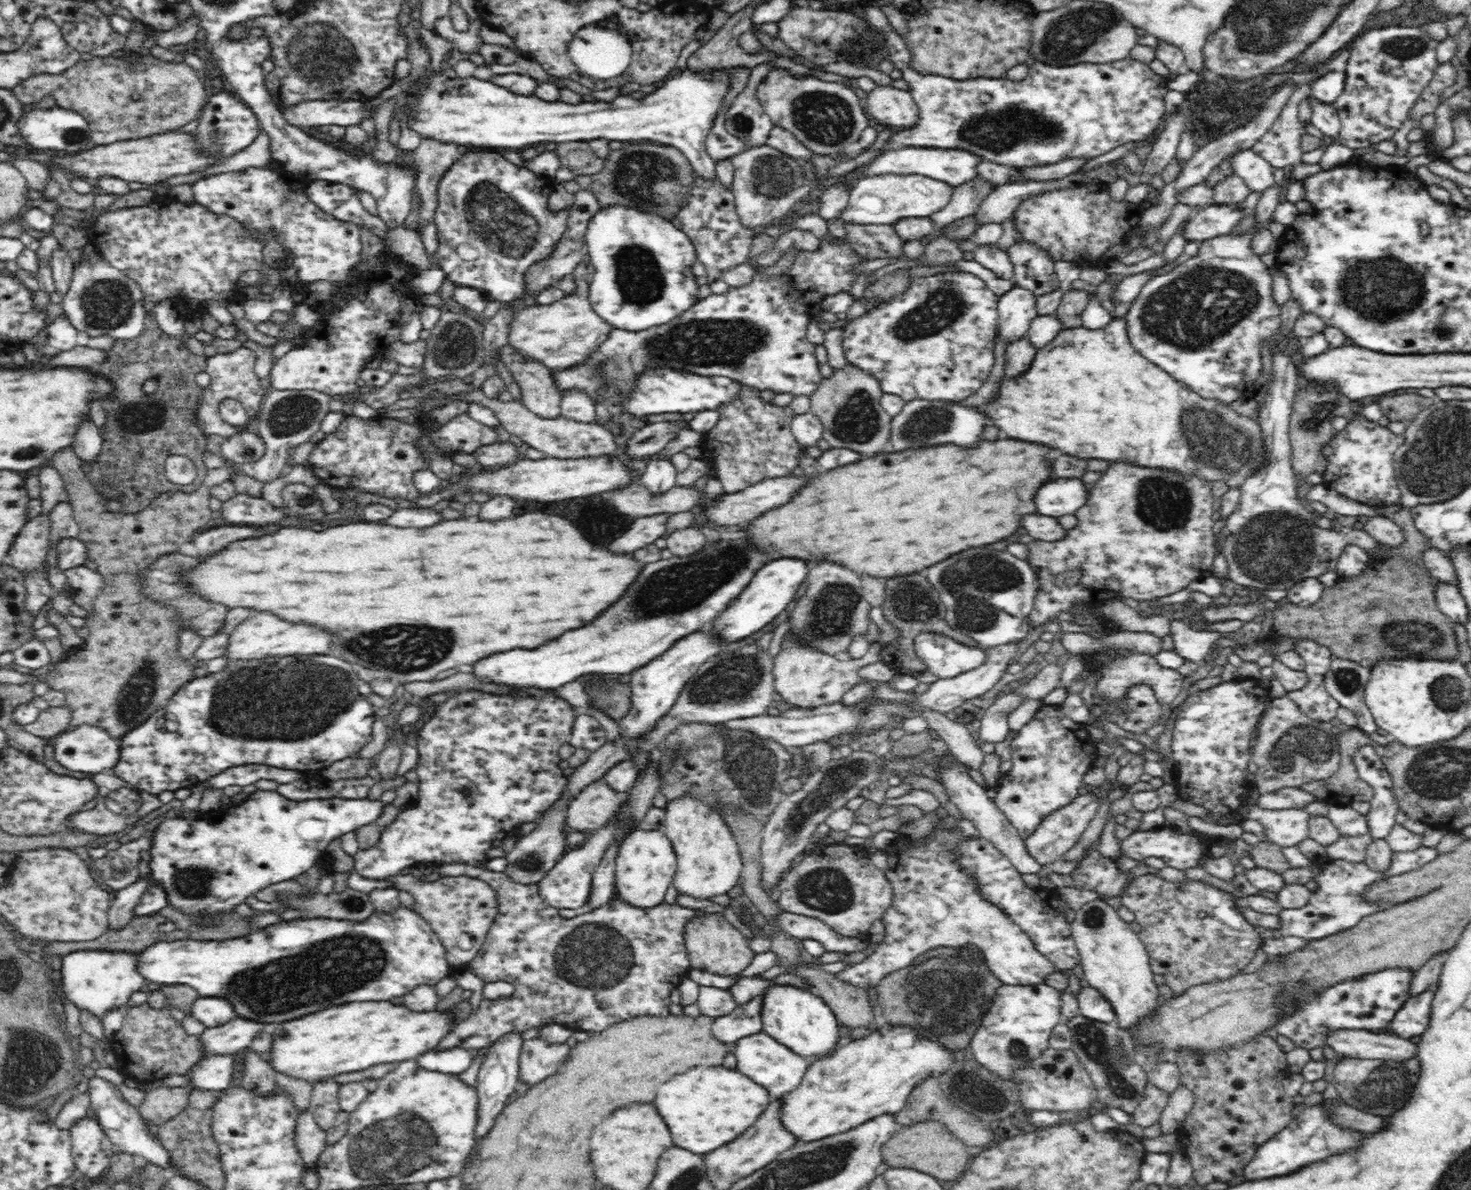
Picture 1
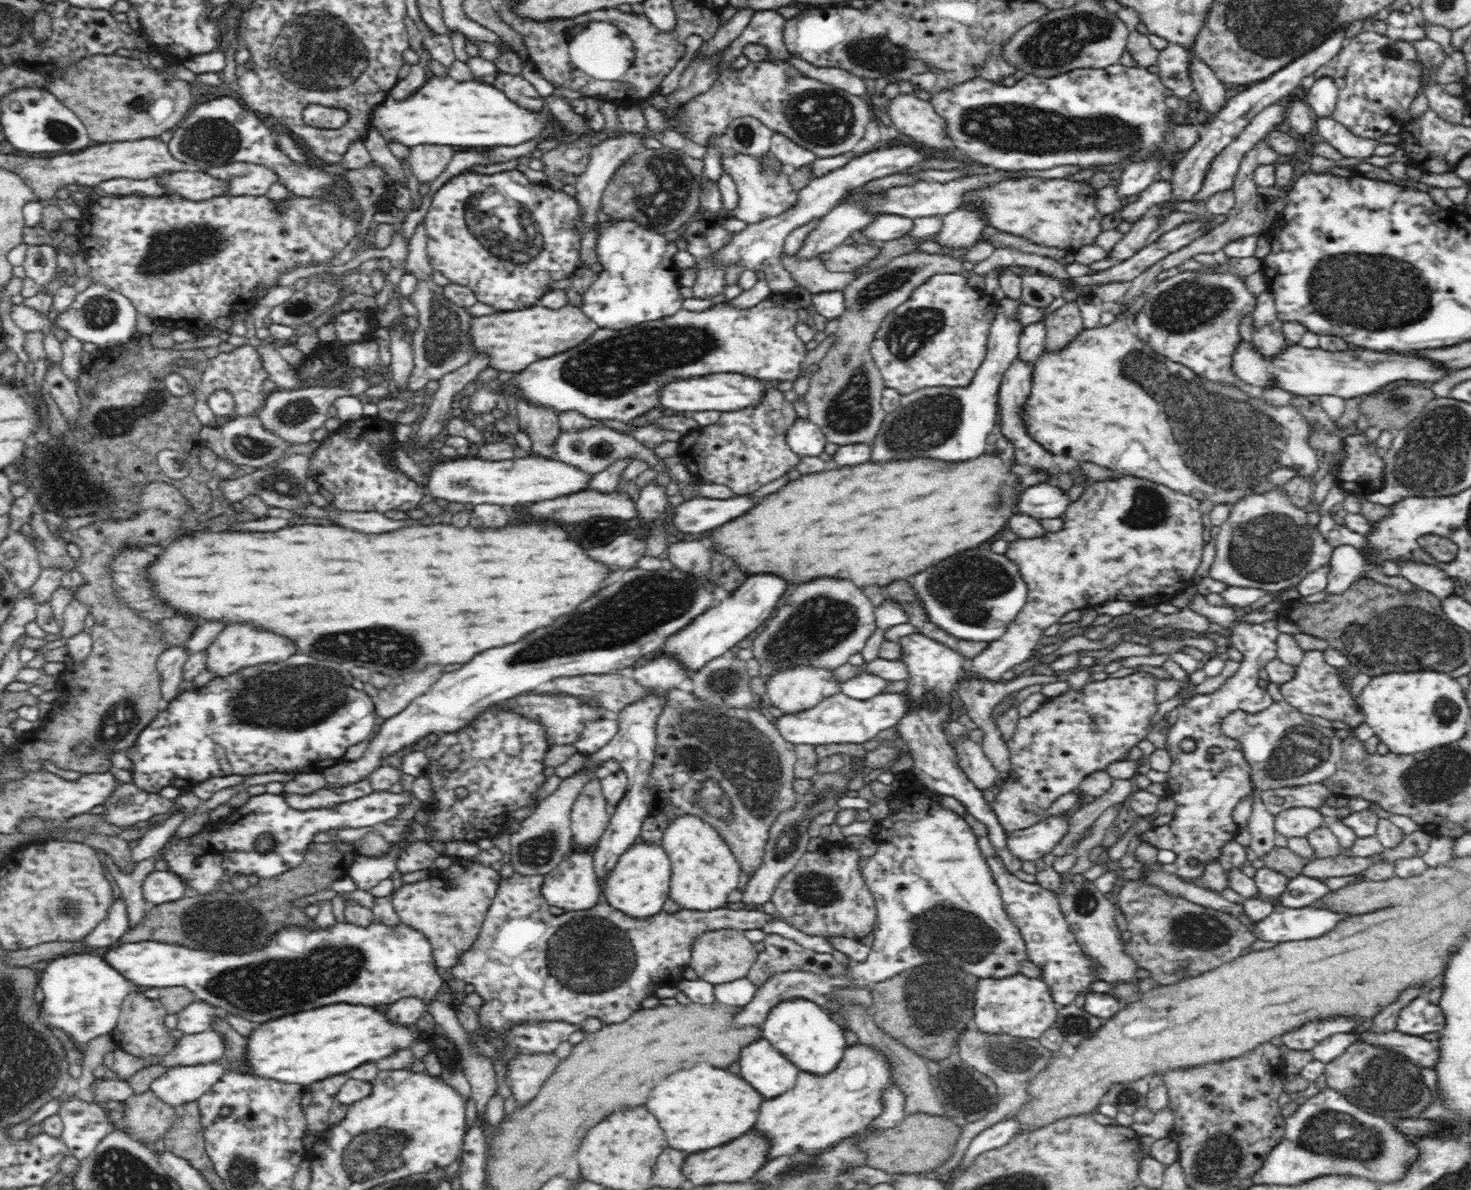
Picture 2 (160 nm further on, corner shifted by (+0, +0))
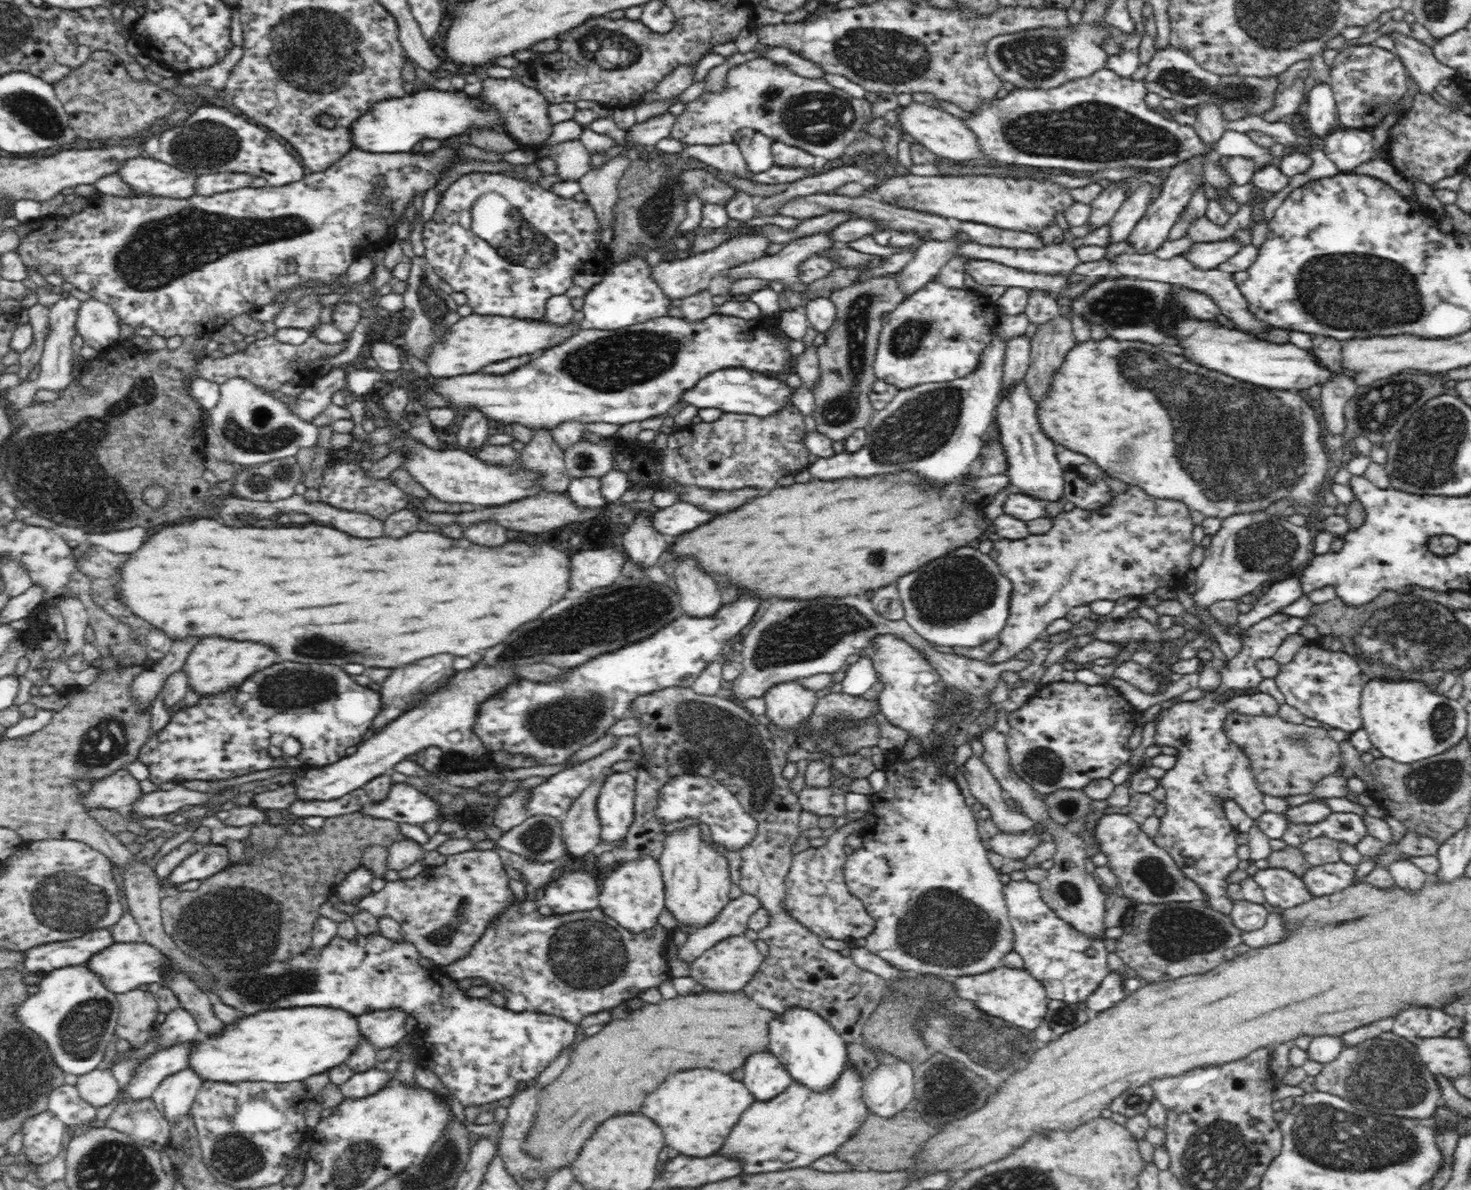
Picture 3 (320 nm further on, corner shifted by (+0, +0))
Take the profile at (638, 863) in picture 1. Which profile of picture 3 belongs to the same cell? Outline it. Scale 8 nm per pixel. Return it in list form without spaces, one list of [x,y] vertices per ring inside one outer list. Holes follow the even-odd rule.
[[[646,855],[633,861],[626,861],[618,870],[610,870],[610,876],[602,881],[599,906],[604,914],[609,915],[630,933],[641,933],[653,927],[665,909],[664,881],[658,860]]]

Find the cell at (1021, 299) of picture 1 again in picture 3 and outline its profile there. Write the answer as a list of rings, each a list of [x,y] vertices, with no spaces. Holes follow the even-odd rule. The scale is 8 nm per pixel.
[[[994,338],[983,350],[976,370],[964,378],[899,389],[886,408],[875,411],[866,424],[866,444],[858,452],[818,457],[808,466],[810,474],[814,478],[850,478],[850,474],[872,478],[886,470],[922,470],[930,482],[950,482],[950,478],[968,474],[970,462],[978,458],[985,442],[982,436],[995,418],[1007,345]]]

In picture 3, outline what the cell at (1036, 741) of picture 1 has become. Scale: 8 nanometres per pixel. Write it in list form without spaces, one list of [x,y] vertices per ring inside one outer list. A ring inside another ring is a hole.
[[[1056,681],[1042,685],[1016,710],[1008,712],[1010,726],[1006,744],[1010,765],[1022,780],[1038,794],[1052,794],[1060,790],[1083,790],[1093,780],[1109,779],[1111,774],[1130,758],[1128,736],[1132,734],[1136,710],[1112,686],[1086,685],[1078,681]]]

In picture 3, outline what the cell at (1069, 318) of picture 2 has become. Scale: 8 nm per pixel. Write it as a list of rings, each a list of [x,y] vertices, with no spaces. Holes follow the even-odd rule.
[[[1058,315],[1037,327],[1030,342],[1030,364],[1023,382],[1030,397],[1038,402],[1038,394],[1046,390],[1050,376],[1058,372],[1066,355],[1076,346],[1072,319]]]

